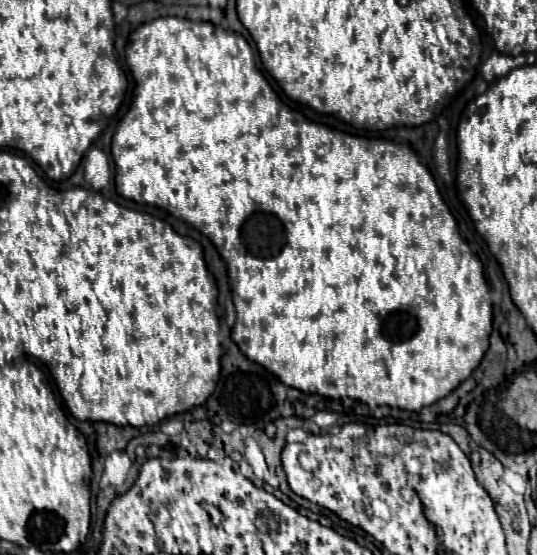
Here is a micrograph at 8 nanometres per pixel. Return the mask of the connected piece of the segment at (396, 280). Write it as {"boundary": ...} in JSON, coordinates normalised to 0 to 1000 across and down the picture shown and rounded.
{"boundary":[[[292,32],[285,40],[263,43],[240,68],[236,86],[233,86],[233,105],[236,115],[244,123],[244,133],[251,141],[251,173],[248,173],[248,187],[240,195],[240,202],[229,209],[229,216],[222,220],[214,241],[210,241],[210,256],[207,256],[207,277],[214,288],[214,335],[218,346],[240,360],[263,364],[263,368],[281,368],[292,375],[311,378],[315,386],[352,400],[356,407],[363,407],[367,414],[374,414],[408,450],[408,458],[415,461],[415,468],[423,472],[423,486],[426,486],[426,501],[430,501],[430,519],[434,519],[434,548],[441,559],[441,580],[434,587],[430,609],[434,616],[445,623],[445,631],[471,652],[493,659],[501,670],[508,670],[527,692],[546,695],[553,703],[564,703],[572,710],[598,710],[609,717],[654,717],[654,721],[672,721],[680,728],[721,728],[721,732],[739,732],[739,735],[754,735],[754,739],[784,739],[788,732],[799,732],[821,717],[829,717],[840,703],[847,703],[862,685],[873,681],[873,674],[892,659],[903,631],[911,627],[911,602],[914,602],[914,577],[918,577],[918,555],[914,555],[914,533],[911,533],[911,512],[899,497],[899,476],[896,468],[877,454],[877,447],[870,443],[870,436],[858,429],[855,411],[851,411],[851,396],[840,386],[836,371],[829,368],[825,353],[818,350],[818,339],[810,332],[810,321],[803,317],[803,310],[780,292],[777,274],[750,256],[724,256],[724,252],[702,252],[702,249],[680,249],[680,245],[661,245],[661,241],[646,241],[635,234],[620,234],[605,223],[590,223],[579,220],[568,205],[549,202],[546,195],[531,191],[516,166],[505,159],[505,151],[497,148],[497,141],[486,133],[486,126],[475,115],[471,105],[471,90],[460,79],[460,72],[441,61],[441,58],[423,58],[415,50],[404,50],[393,40],[356,40],[345,32]]]}

